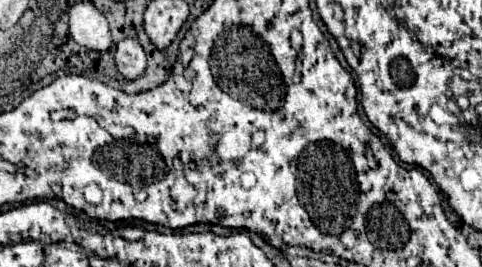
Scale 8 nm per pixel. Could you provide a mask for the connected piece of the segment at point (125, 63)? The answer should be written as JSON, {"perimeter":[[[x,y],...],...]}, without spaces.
{"perimeter":[[[124,38],[116,46],[116,66],[126,80],[140,78],[146,70],[146,54],[142,46],[132,38]]]}

